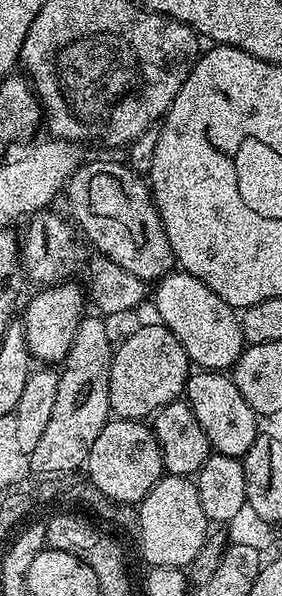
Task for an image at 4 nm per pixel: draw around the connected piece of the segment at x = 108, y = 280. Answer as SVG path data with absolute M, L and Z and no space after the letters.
M41 210L35 213L27 221L28 234L22 238L22 259L33 285L59 286L65 282L83 282L91 301L93 298L101 308L101 313L132 312L147 296L149 299L150 288L142 278L130 274L130 270L122 270L122 266L97 252L82 239L77 225L71 219L63 220L52 211Z

